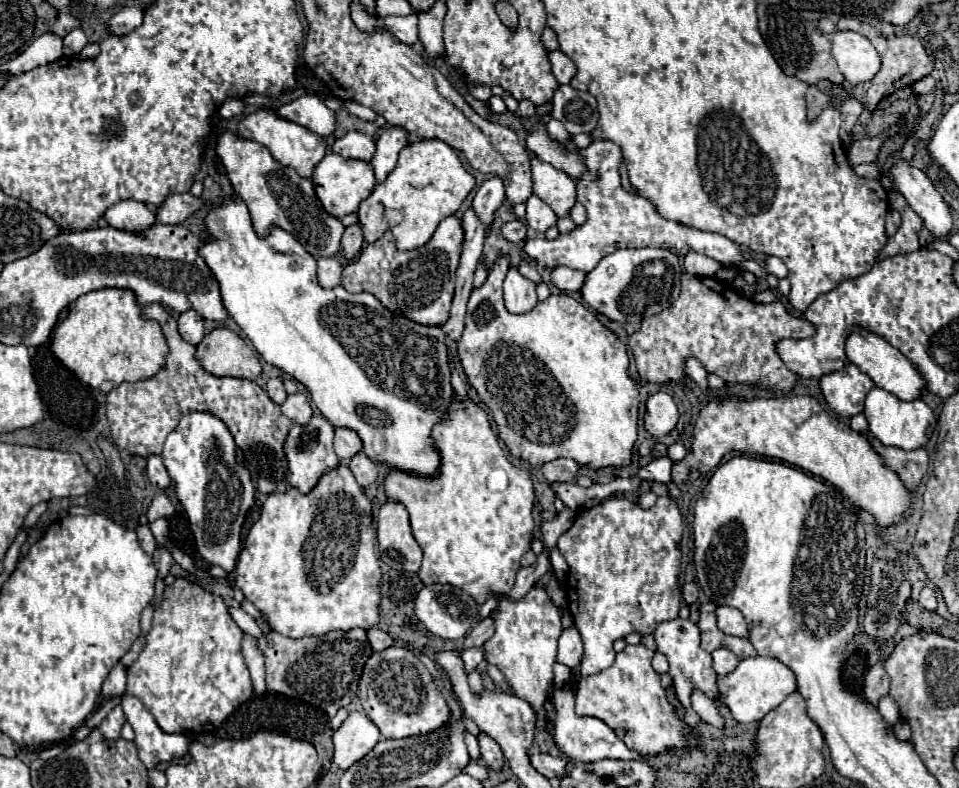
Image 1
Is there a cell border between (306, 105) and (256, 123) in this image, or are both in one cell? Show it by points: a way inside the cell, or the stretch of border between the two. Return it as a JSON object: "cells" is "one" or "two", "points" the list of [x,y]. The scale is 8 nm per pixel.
{"cells":"two","points":[[274,110],[274,113],[282,117],[282,119],[297,123],[327,140]]}

